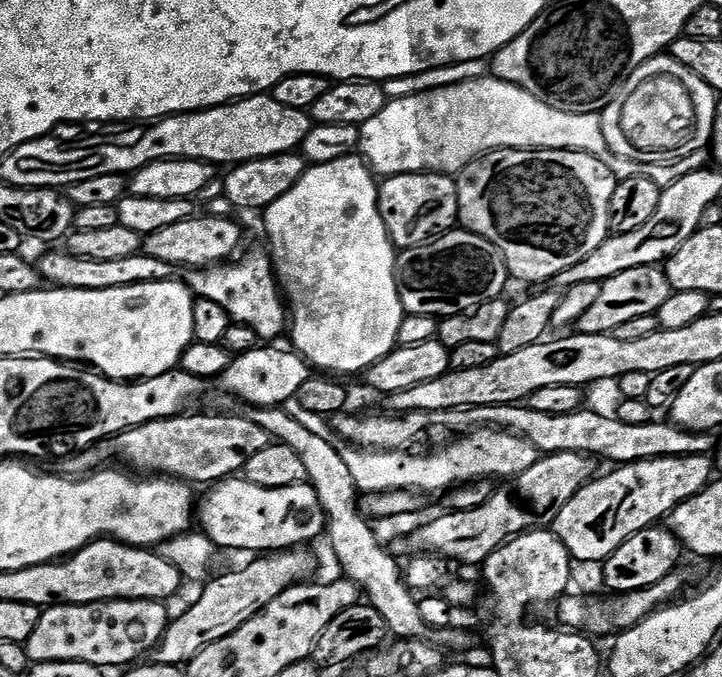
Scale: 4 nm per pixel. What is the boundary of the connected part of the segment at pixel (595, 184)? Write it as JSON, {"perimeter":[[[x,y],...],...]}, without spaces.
{"perimeter":[[[497,148],[481,155],[479,160],[461,170],[455,177],[458,190],[459,227],[490,242],[502,254],[513,281],[525,280],[540,286],[543,280],[555,281],[562,270],[582,262],[592,251],[598,250],[609,236],[610,198],[618,183],[617,173],[604,160],[585,152],[554,150],[553,148]]]}

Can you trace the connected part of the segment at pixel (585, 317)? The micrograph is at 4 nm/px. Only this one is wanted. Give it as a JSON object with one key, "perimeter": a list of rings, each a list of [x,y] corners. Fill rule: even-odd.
{"perimeter":[[[651,264],[650,266],[634,266],[634,270],[622,270],[622,274],[614,274],[614,278],[604,281],[598,290],[598,299],[578,318],[574,325],[576,332],[582,334],[611,334],[633,318],[655,316],[656,311],[670,298],[673,289],[668,281],[668,273],[663,267]]]}

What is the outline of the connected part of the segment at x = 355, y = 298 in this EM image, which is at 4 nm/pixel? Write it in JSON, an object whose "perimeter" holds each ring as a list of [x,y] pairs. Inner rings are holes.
{"perimeter":[[[353,154],[337,158],[335,162],[322,162],[305,167],[302,178],[298,178],[295,186],[286,190],[286,194],[282,194],[282,198],[278,198],[278,202],[274,202],[269,208],[263,209],[262,216],[264,216],[264,228],[268,231],[268,240],[272,243],[270,264],[274,269],[279,287],[290,305],[291,347],[299,352],[313,369],[321,368],[319,371],[324,374],[336,374],[332,372],[356,372],[356,374],[360,374],[365,368],[369,368],[371,364],[378,362],[378,358],[386,358],[386,354],[390,354],[392,349],[397,347],[398,326],[402,326],[406,313],[396,285],[397,249],[394,247],[391,238],[388,237],[386,222],[382,222],[377,177],[368,167],[363,156]]]}

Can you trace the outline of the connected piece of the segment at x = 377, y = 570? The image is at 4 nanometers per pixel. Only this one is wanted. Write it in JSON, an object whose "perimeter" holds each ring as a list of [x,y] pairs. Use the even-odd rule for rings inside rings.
{"perimeter":[[[249,407],[246,415],[262,430],[268,432],[269,437],[275,438],[279,443],[290,446],[298,458],[302,458],[302,466],[306,466],[307,483],[311,484],[314,494],[326,517],[326,537],[336,560],[345,577],[351,580],[366,597],[367,603],[382,614],[382,622],[386,622],[389,633],[396,640],[426,640],[438,648],[451,650],[451,648],[464,648],[468,644],[468,636],[459,626],[451,628],[431,628],[422,622],[420,605],[413,589],[409,588],[402,579],[402,568],[398,565],[397,557],[393,556],[387,547],[380,545],[376,532],[366,519],[354,479],[349,473],[339,447],[332,445],[324,436],[319,436],[312,428],[307,428],[300,420],[295,420],[290,413],[284,412],[283,407],[254,408]]]}

